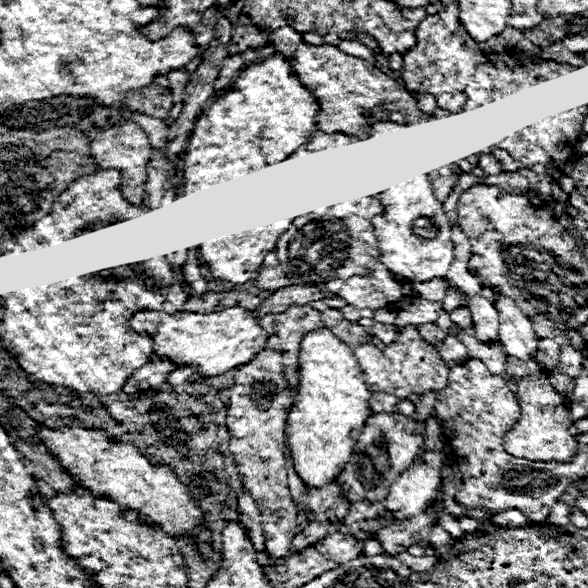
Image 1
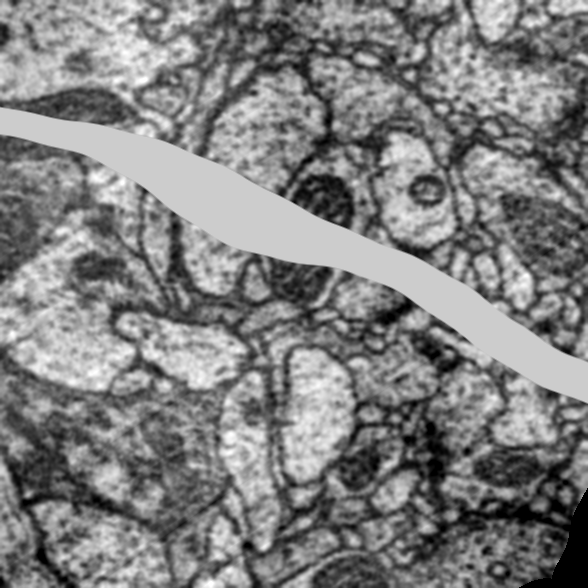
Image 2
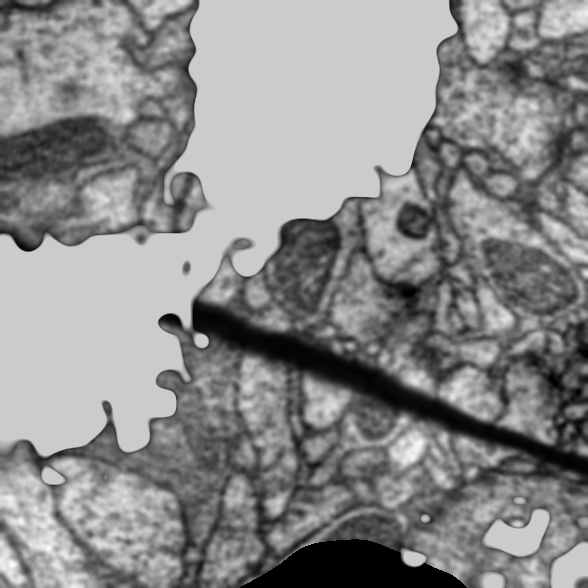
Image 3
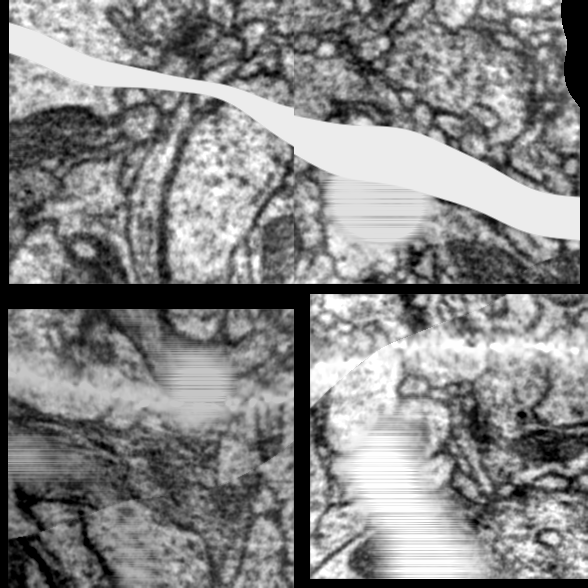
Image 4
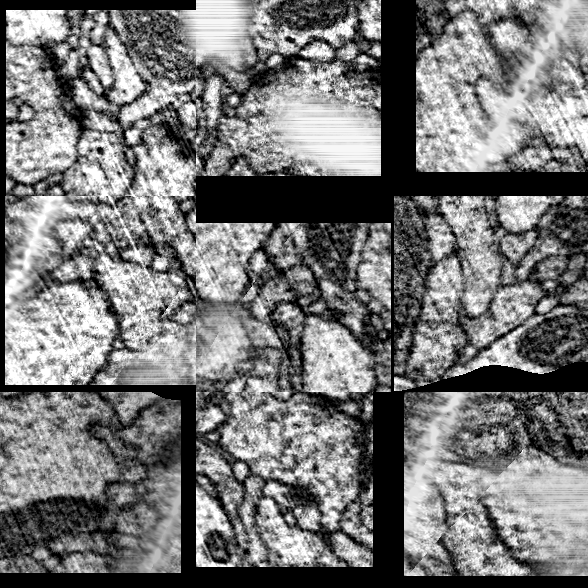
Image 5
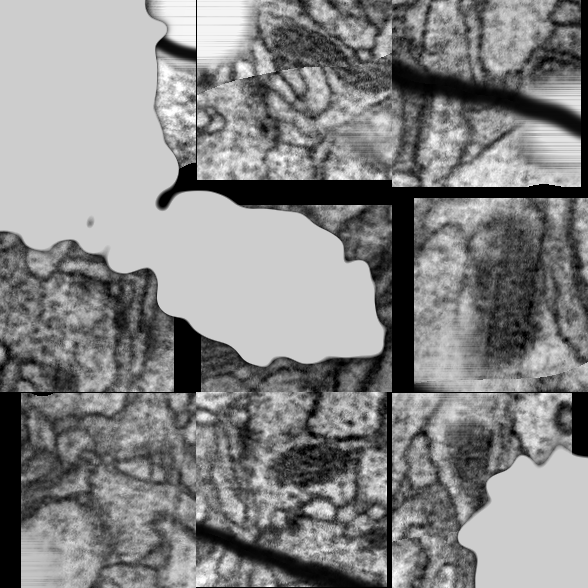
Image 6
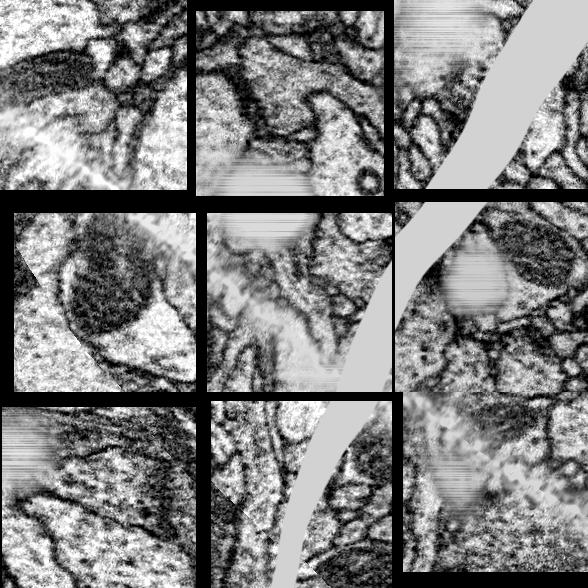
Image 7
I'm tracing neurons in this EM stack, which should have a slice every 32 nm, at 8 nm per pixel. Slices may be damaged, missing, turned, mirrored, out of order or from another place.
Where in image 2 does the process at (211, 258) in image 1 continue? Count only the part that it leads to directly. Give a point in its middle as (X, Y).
(259, 139)

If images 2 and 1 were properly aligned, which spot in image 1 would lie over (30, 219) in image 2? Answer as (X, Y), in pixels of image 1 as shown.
(32, 192)

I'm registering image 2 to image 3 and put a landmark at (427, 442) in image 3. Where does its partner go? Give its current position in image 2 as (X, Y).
(408, 490)

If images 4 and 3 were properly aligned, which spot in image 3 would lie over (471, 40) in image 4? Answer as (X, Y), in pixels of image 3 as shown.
(500, 72)

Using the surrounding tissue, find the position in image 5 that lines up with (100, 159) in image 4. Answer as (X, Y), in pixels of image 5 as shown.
(92, 550)

